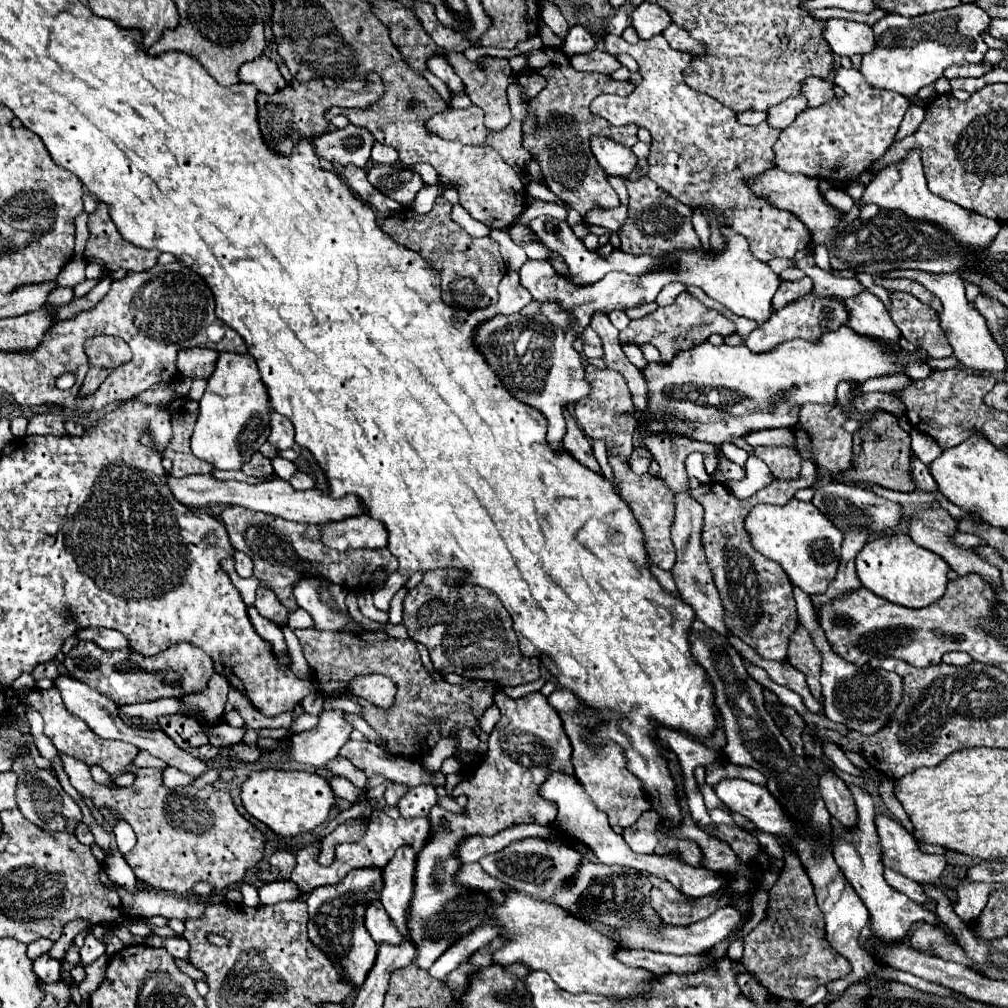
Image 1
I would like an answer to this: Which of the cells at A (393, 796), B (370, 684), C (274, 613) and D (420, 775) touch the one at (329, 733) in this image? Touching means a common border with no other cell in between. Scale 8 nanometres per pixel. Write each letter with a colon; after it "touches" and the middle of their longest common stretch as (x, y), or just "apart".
A: apart
B: apart
C: apart
D: touches (341, 747)

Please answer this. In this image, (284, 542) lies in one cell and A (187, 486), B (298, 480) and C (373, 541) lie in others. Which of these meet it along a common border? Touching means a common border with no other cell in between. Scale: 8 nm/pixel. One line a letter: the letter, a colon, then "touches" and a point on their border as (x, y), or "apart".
A: touches (271, 515)
B: apart
C: touches (344, 549)

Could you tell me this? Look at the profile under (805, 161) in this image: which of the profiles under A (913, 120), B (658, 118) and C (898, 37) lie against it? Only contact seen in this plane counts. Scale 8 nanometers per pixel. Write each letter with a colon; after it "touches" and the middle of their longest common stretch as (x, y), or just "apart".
A: touches (901, 122)
B: touches (772, 148)
C: touches (882, 89)

